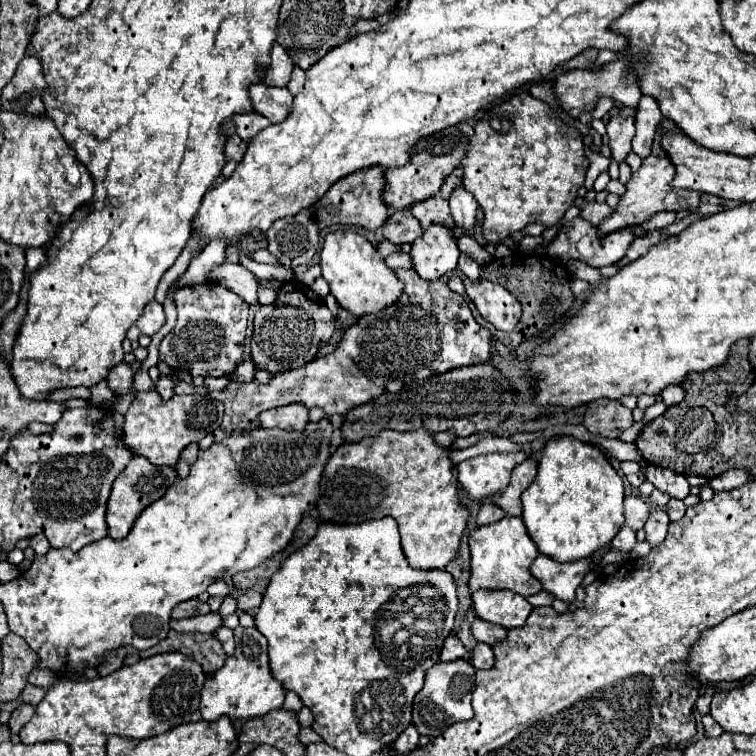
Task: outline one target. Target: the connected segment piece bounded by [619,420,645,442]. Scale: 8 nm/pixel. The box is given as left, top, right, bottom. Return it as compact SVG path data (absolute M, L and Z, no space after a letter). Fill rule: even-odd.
M641 420L641 422L633 422L633 426L631 426L631 428L627 428L625 432L621 432L619 440L623 440L623 442L635 442L635 440L637 440L637 436L639 436L639 432L643 430L643 426L645 426L645 422L643 422L643 420Z

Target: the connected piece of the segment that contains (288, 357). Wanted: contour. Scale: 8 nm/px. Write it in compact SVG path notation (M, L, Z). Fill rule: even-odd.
M289 280L279 288L275 304L259 306L255 314L251 336L251 360L257 368L269 370L271 374L301 368L315 358L317 350L323 344L329 342L333 330L335 320L325 302L317 298L315 292L303 282Z

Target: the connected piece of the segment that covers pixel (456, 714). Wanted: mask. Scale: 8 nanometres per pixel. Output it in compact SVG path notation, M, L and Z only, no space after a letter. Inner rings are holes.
M467 658L435 664L435 668L431 668L431 672L427 672L425 686L415 696L415 702L413 702L413 724L415 724L417 732L433 738L433 736L443 734L443 730L455 722L471 720L473 688L475 688L475 668Z

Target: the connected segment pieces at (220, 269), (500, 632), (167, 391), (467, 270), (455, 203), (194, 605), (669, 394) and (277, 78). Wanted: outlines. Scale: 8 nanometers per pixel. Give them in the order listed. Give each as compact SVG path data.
M223 264L213 268L213 280L239 294L247 304L257 304L261 280L241 264Z
M475 618L475 622L471 624L471 632L473 636L479 640L479 642L485 642L485 644L497 644L501 642L503 638L507 638L507 632L503 626L499 624L491 624L487 620L479 620Z
M161 376L155 390L161 394L163 400L169 400L175 394L175 384L177 384L175 376Z
M461 254L461 256L459 256L459 270L461 270L471 282L479 282L479 280L481 280L481 278L479 278L481 266L479 266L473 258L469 258L467 254Z
M455 188L449 204L451 204L451 216L455 220L455 226L463 228L467 234L473 234L475 226L477 226L477 218L475 218L477 202L475 202L475 198L465 188Z
M199 598L187 600L187 602L179 604L179 606L175 606L173 612L171 612L171 616L173 616L175 620L179 620L179 618L199 616L199 614L209 614L209 604L207 604L207 602L201 602Z
M673 384L673 386L667 386L667 388L661 392L661 396L663 396L663 402L665 402L667 406L673 406L673 404L677 404L677 402L683 400L685 390L683 390L679 384Z
M275 42L273 50L271 50L271 64L269 64L267 72L265 72L265 84L287 86L289 80L291 80L291 70L293 70L291 58L283 50L283 46L279 46Z

